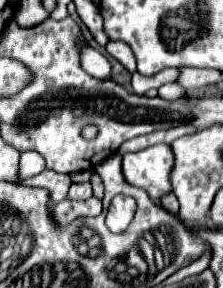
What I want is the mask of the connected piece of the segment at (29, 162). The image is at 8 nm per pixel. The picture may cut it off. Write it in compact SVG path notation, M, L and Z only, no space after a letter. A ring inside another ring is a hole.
M35 151L21 153L21 177L23 179L39 175L43 169L45 169L45 161L39 153L35 153Z

